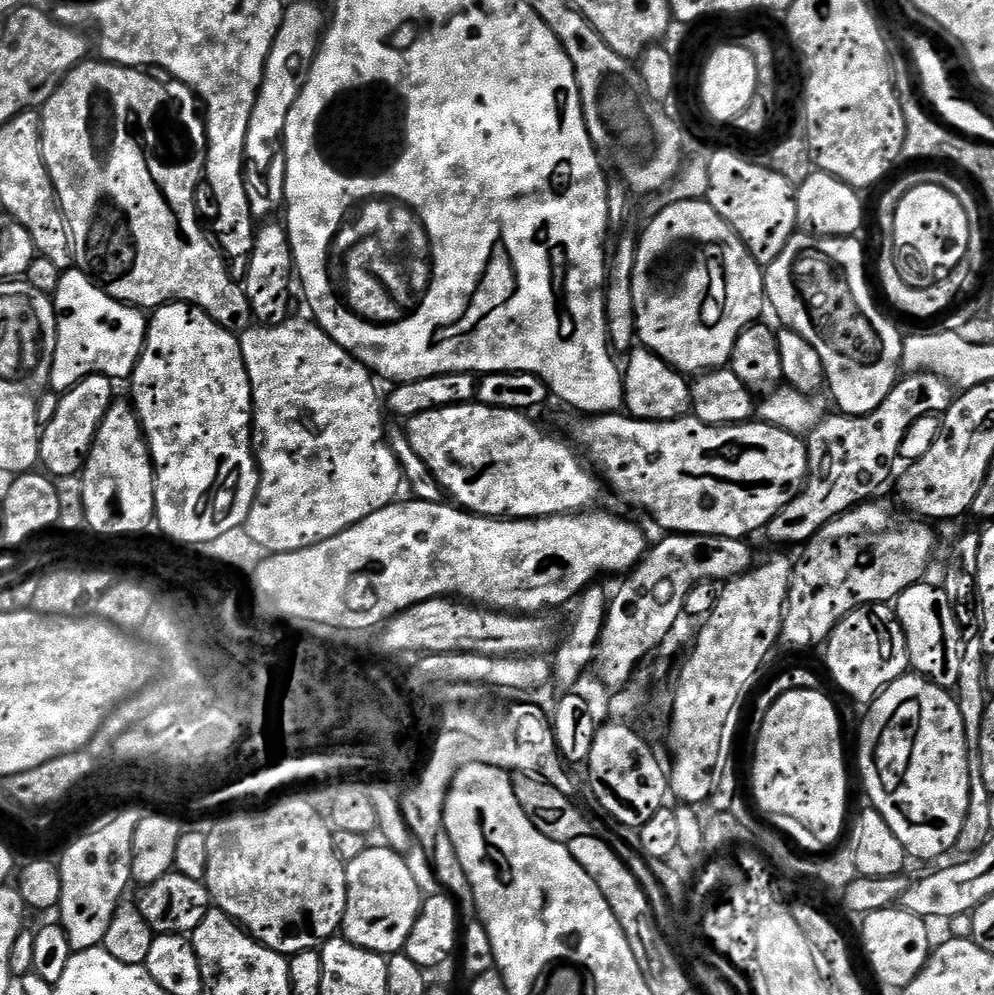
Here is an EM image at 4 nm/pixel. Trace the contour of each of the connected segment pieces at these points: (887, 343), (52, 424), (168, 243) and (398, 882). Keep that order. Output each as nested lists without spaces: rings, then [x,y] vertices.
[[[797,234],[790,238],[790,242],[786,242],[786,250],[782,250],[782,254],[778,254],[778,258],[774,258],[774,262],[764,268],[764,295],[771,311],[772,308],[776,311],[777,318],[784,323],[781,325],[787,331],[802,334],[802,338],[806,338],[806,342],[810,342],[810,346],[814,346],[814,350],[818,350],[818,358],[822,358],[822,366],[824,367],[827,391],[832,391],[833,402],[840,407],[837,409],[845,416],[865,416],[874,410],[878,410],[878,406],[882,406],[882,402],[886,402],[886,394],[890,394],[890,390],[896,385],[897,380],[901,379],[902,354],[904,353],[904,336],[902,332],[899,332],[880,313],[880,308],[876,305],[875,298],[872,297],[872,288],[868,285],[868,272],[864,269],[864,248],[858,241],[859,239],[851,236]]]
[[[88,376],[85,380],[79,380],[71,390],[60,396],[58,410],[54,410],[54,418],[43,425],[40,434],[39,467],[49,477],[79,477],[83,473],[84,463],[88,461],[100,423],[106,418],[114,402],[115,396],[112,395],[116,392],[115,387],[117,388],[117,385],[111,376]]]
[[[89,58],[80,63],[70,72],[56,88],[54,94],[42,105],[41,136],[43,138],[43,160],[46,162],[47,172],[51,176],[52,185],[59,199],[60,209],[68,223],[68,230],[72,236],[73,257],[79,271],[88,274],[95,280],[104,292],[110,294],[118,302],[130,304],[141,310],[155,310],[163,304],[193,304],[200,308],[214,322],[221,324],[227,332],[237,334],[253,327],[254,317],[252,307],[246,298],[243,287],[233,280],[230,265],[224,259],[219,247],[204,233],[200,220],[196,217],[196,191],[205,179],[205,153],[196,149],[194,141],[188,137],[186,129],[180,125],[176,112],[172,109],[172,96],[168,88],[160,80],[147,76],[147,71],[139,68],[125,68],[123,64],[111,64],[98,58]]]
[[[372,846],[365,847],[362,854],[358,854],[358,858],[347,861],[346,864],[346,882],[348,883],[348,901],[346,902],[346,914],[344,915],[344,923],[342,925],[343,939],[348,940],[352,944],[357,944],[359,948],[365,948],[371,952],[378,952],[381,956],[387,958],[393,954],[400,954],[404,952],[408,939],[414,930],[415,923],[420,917],[420,908],[423,907],[425,897],[420,896],[420,884],[416,881],[416,876],[412,873],[412,868],[407,864],[405,857],[399,852],[395,852],[393,848],[381,846],[381,848],[372,848]]]

